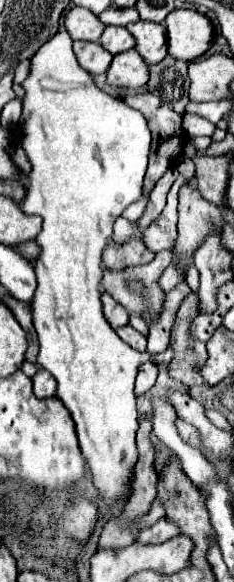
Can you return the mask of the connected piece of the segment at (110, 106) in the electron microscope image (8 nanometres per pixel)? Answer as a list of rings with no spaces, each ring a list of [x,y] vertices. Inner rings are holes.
[[[61,28],[61,30],[59,30],[59,32],[57,32],[57,34],[55,34],[55,36],[53,36],[53,38],[49,38],[49,40],[47,40],[47,42],[45,42],[45,44],[43,44],[43,46],[41,46],[41,48],[39,48],[39,50],[37,50],[37,52],[35,52],[35,56],[33,56],[33,58],[31,58],[31,66],[29,66],[29,76],[27,76],[27,78],[25,78],[25,82],[23,82],[23,84],[21,84],[21,86],[23,86],[23,90],[25,90],[25,98],[23,98],[23,114],[21,114],[21,120],[19,120],[19,132],[21,132],[21,134],[19,134],[19,138],[21,138],[21,148],[23,148],[23,150],[25,150],[25,154],[27,154],[27,158],[29,158],[29,162],[31,162],[31,174],[29,174],[29,188],[27,188],[27,194],[25,194],[25,200],[23,200],[23,204],[21,204],[21,208],[23,208],[23,212],[25,212],[25,214],[37,214],[37,216],[41,216],[41,218],[43,218],[43,230],[41,230],[41,232],[39,232],[39,236],[37,236],[37,240],[35,240],[35,242],[37,242],[37,244],[39,244],[39,248],[41,248],[41,254],[39,254],[39,260],[35,260],[35,272],[37,272],[37,290],[35,290],[35,298],[33,298],[33,300],[31,300],[31,310],[33,310],[33,324],[35,324],[35,330],[37,330],[37,336],[39,336],[39,356],[37,356],[37,364],[39,364],[39,366],[41,366],[41,368],[45,368],[45,370],[49,370],[49,372],[51,372],[51,374],[53,374],[53,376],[55,376],[55,380],[57,380],[57,396],[59,396],[59,400],[61,400],[61,402],[63,402],[63,404],[65,404],[65,406],[67,406],[67,410],[69,410],[69,412],[71,412],[71,418],[73,418],[73,422],[75,422],[75,430],[77,430],[77,438],[79,438],[79,446],[81,446],[81,452],[83,452],[83,456],[85,456],[85,460],[87,460],[87,466],[89,466],[89,468],[91,468],[91,474],[93,474],[93,482],[95,482],[95,486],[97,486],[97,490],[99,490],[99,492],[101,492],[101,496],[103,496],[103,498],[105,498],[105,502],[107,502],[107,504],[115,504],[115,502],[119,502],[119,500],[121,500],[121,498],[123,498],[123,496],[125,496],[125,494],[127,494],[127,492],[129,492],[129,478],[131,478],[131,476],[133,476],[133,464],[135,464],[135,462],[137,462],[137,446],[135,446],[135,432],[137,432],[137,412],[135,412],[135,394],[133,394],[133,384],[135,384],[135,378],[137,378],[137,372],[139,372],[139,366],[141,366],[141,364],[143,364],[143,362],[147,362],[147,361],[150,361],[150,362],[153,362],[153,363],[155,363],[155,364],[160,364],[160,363],[166,363],[166,364],[168,364],[168,363],[169,363],[169,362],[170,362],[170,361],[171,361],[171,359],[172,359],[172,358],[173,358],[173,354],[174,354],[174,352],[173,352],[173,350],[172,350],[172,348],[171,348],[171,342],[173,342],[173,341],[172,341],[172,340],[171,340],[171,339],[170,339],[170,345],[169,345],[169,346],[168,346],[168,348],[167,348],[167,350],[166,350],[166,351],[165,351],[165,352],[163,352],[163,353],[161,353],[161,354],[157,354],[157,355],[153,355],[153,354],[149,354],[149,353],[148,353],[148,352],[147,352],[147,351],[145,351],[145,352],[139,352],[139,350],[133,350],[133,348],[131,348],[131,346],[127,346],[127,342],[123,342],[123,340],[121,340],[121,338],[119,338],[119,336],[117,336],[117,332],[115,332],[115,330],[113,330],[113,328],[111,328],[111,324],[109,324],[109,322],[107,322],[107,320],[105,320],[105,318],[103,318],[103,308],[101,308],[101,286],[99,286],[99,282],[101,282],[101,278],[103,278],[103,258],[101,258],[101,254],[103,254],[103,250],[105,250],[105,246],[107,246],[107,244],[109,244],[109,238],[111,238],[111,234],[113,234],[113,224],[115,224],[115,220],[117,220],[117,218],[119,218],[119,216],[121,216],[121,214],[123,214],[123,210],[125,210],[125,208],[127,208],[127,206],[129,206],[129,204],[133,204],[133,202],[137,202],[137,200],[139,200],[139,198],[141,198],[141,194],[143,194],[143,180],[145,180],[145,172],[147,172],[147,164],[149,164],[149,150],[151,150],[151,130],[149,130],[149,126],[147,126],[147,120],[145,120],[145,118],[143,118],[143,114],[139,114],[139,110],[135,110],[135,108],[131,108],[131,106],[127,106],[127,104],[125,104],[125,102],[123,102],[123,100],[119,100],[119,98],[115,98],[115,96],[111,96],[111,94],[107,94],[107,92],[103,92],[103,90],[101,90],[101,88],[99,88],[99,86],[97,86],[97,84],[95,84],[95,80],[93,80],[93,76],[91,76],[91,74],[89,74],[89,72],[83,72],[83,68],[81,68],[81,66],[77,66],[77,60],[75,60],[75,54],[73,54],[73,50],[71,50],[71,46],[73,46],[73,40],[71,40],[71,36],[69,36],[69,34],[67,34],[67,30],[65,30],[65,28]]]

